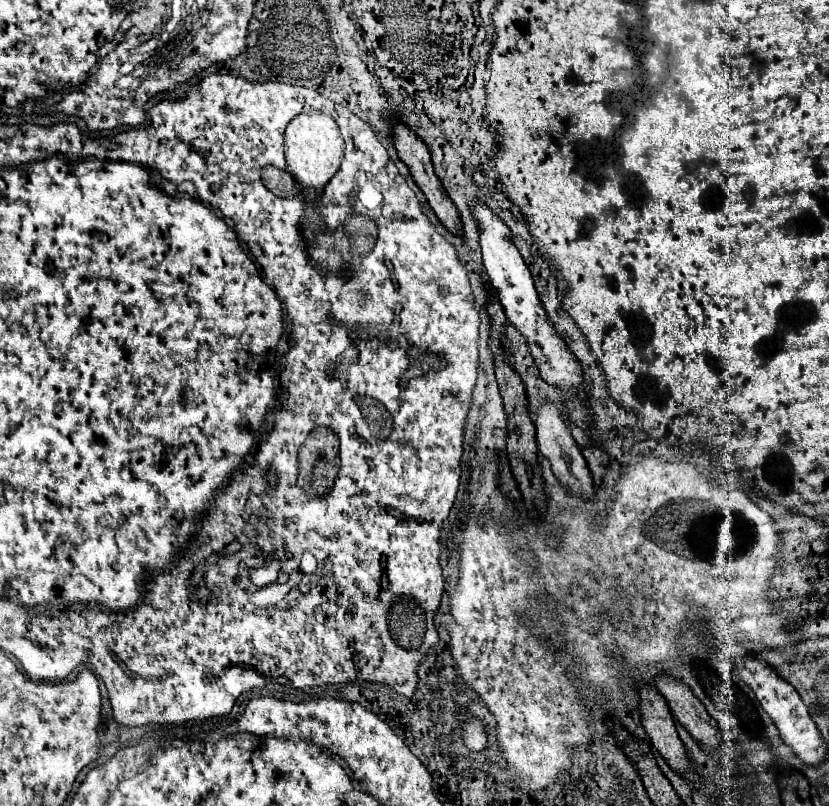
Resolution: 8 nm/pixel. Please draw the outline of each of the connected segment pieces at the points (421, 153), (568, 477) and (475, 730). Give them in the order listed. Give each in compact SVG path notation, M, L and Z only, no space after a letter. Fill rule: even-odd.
M392 122L392 144L398 152L398 158L408 166L414 182L420 186L420 190L428 198L440 222L450 232L460 232L458 210L452 204L452 200L446 196L440 180L436 178L432 170L430 152L426 144L406 124L394 124L394 122Z
M544 400L540 406L538 406L538 414L534 416L534 426L536 426L536 444L538 444L538 450L542 456L546 456L552 464L552 470L556 474L556 478L574 494L582 496L582 498L592 498L594 494L594 488L592 488L592 478L590 478L590 470L588 470L588 464L580 452L580 448L576 446L564 418L562 418L562 410L550 402L550 400Z
M468 720L468 724L466 724L466 728L464 728L464 742L466 742L466 746L470 748L470 750L476 750L476 752L480 752L480 750L484 750L486 748L486 732L484 732L484 726L482 726L482 722L480 720Z

